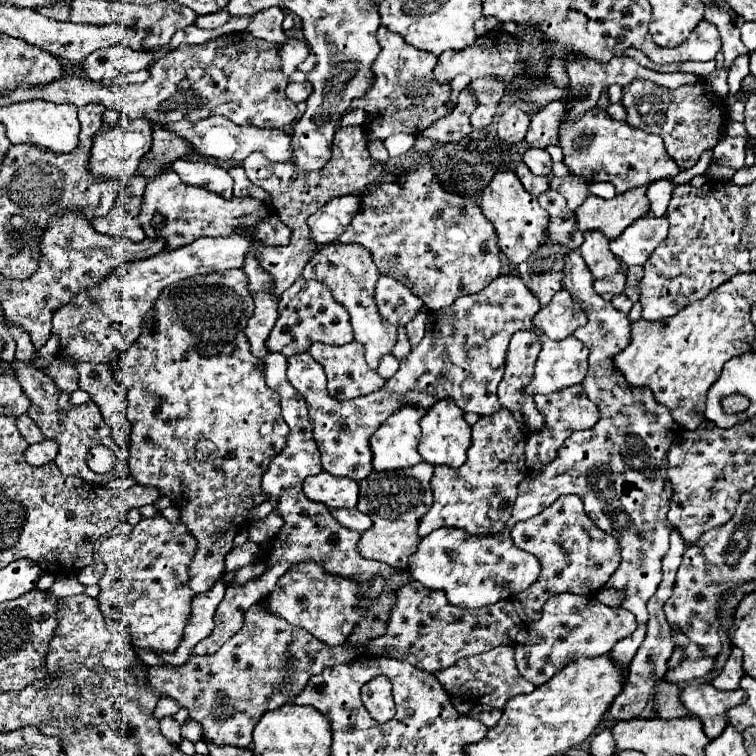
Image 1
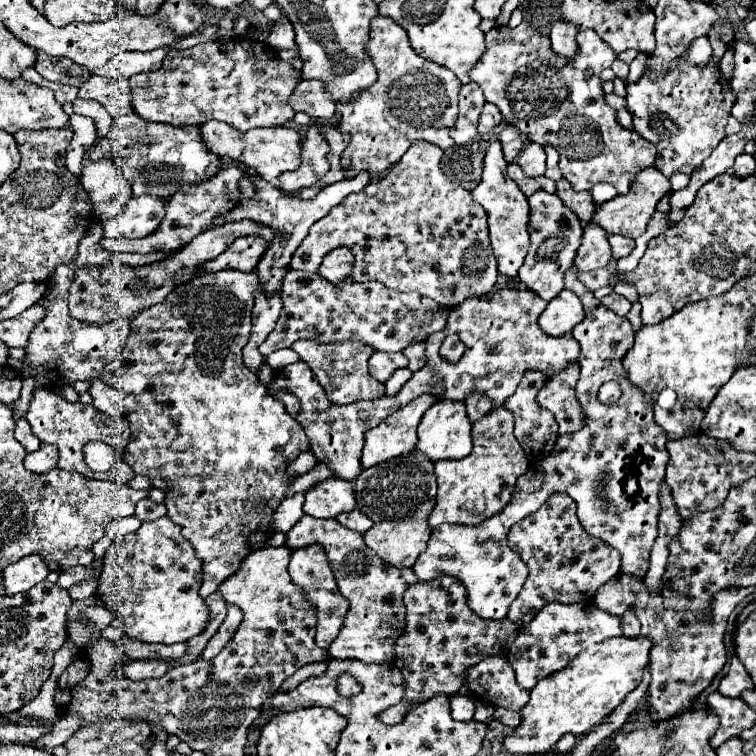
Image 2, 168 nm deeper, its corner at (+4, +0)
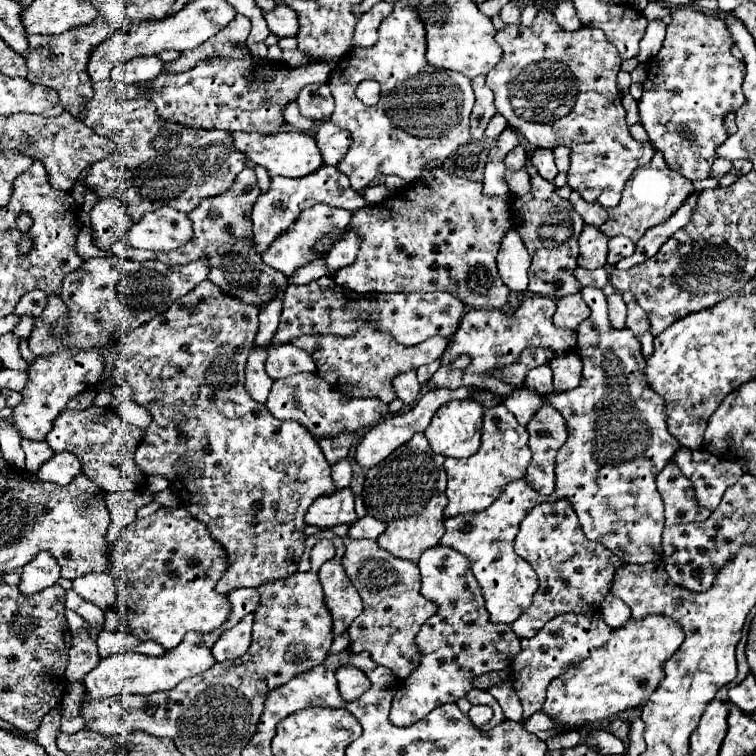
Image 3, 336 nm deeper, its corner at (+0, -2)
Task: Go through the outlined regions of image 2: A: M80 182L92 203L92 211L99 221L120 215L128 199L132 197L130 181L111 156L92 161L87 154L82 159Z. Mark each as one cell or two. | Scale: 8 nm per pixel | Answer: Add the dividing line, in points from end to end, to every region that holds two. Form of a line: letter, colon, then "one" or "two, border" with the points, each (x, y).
A: one

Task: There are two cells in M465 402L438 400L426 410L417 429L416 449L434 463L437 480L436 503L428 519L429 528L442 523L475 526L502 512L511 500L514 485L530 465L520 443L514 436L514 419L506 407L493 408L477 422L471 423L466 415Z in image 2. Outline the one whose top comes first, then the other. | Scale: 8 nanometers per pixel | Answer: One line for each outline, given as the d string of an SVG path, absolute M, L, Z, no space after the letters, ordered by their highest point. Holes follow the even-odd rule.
M438 400L426 410L417 429L416 449L428 457L432 463L439 460L460 460L470 455L473 447L471 435L472 423L466 415L465 402Z
M506 407L493 408L477 422L472 423L472 452L460 460L439 460L434 463L433 472L437 480L436 503L428 519L429 528L433 529L442 523L475 526L502 512L511 500L514 485L530 465L520 443L514 436L514 419L512 412Z

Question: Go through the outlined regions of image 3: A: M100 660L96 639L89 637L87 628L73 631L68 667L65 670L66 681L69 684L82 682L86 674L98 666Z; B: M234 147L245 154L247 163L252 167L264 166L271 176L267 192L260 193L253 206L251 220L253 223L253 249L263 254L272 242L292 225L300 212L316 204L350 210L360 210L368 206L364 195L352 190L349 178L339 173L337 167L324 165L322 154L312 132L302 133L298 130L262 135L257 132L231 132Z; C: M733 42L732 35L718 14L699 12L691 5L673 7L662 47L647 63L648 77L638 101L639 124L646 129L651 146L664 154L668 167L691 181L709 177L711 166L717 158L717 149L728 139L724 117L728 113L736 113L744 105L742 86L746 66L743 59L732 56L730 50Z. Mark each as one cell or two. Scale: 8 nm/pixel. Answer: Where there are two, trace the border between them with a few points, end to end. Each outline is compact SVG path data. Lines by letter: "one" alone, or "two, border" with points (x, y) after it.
A: one
B: two, border (323, 165), (302, 177), (288, 177), (284, 175), (271, 177)
C: one

